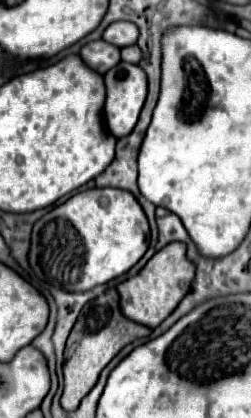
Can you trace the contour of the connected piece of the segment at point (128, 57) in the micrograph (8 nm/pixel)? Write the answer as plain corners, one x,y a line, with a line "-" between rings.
126,46
122,48
122,60
130,62
130,64
138,64
142,58
142,50
138,46

